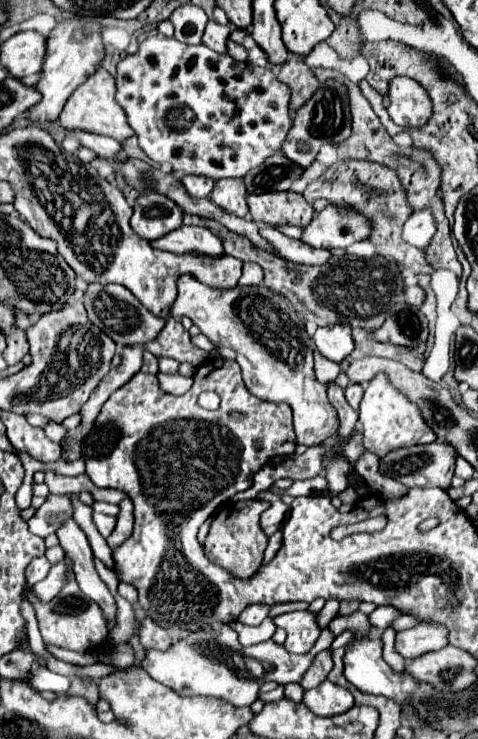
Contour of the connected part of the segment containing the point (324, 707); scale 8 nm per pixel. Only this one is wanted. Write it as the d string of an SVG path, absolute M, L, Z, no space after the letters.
M324 680L318 688L304 694L304 704L316 716L336 716L350 710L354 706L354 698L346 688Z

